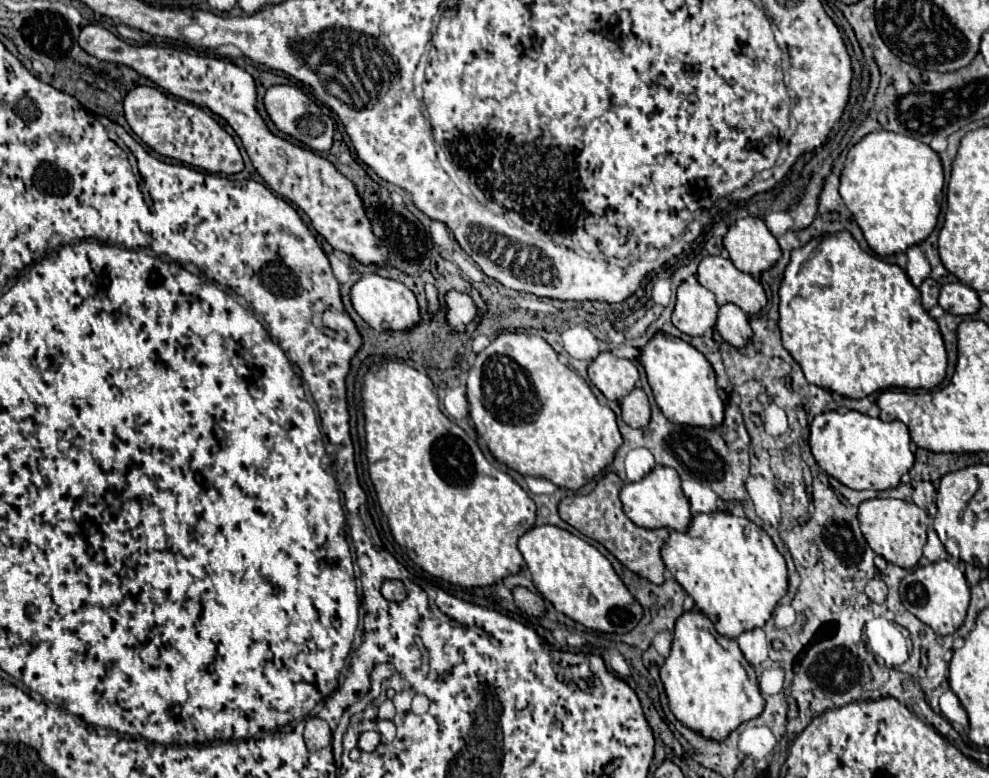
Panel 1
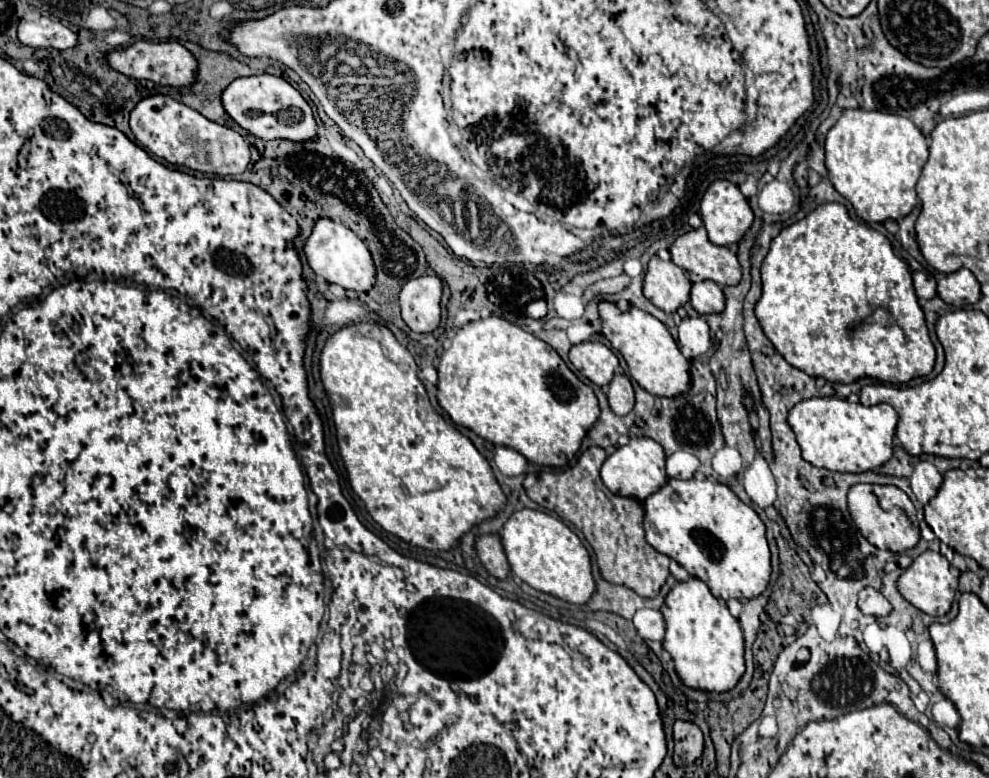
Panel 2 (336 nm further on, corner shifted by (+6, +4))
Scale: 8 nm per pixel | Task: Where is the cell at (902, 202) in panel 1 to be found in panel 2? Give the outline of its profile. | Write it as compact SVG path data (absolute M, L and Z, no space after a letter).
M844 110L826 136L826 168L834 188L852 204L858 218L868 224L902 220L918 204L916 182L928 158L928 142L908 118Z

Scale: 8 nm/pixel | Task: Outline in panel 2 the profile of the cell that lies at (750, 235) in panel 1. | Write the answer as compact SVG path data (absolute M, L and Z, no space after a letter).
M716 180L700 204L708 238L718 246L734 246L754 222L754 212L740 188L728 180Z

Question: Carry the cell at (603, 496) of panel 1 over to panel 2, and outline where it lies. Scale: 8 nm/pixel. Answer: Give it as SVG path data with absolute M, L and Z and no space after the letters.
M588 448L578 462L564 472L528 472L524 488L530 500L556 512L562 520L572 522L590 542L596 552L602 576L612 584L622 584L634 590L638 596L656 598L668 578L670 558L656 552L644 540L644 506L632 498L620 498L612 494L600 478L600 468L606 460L604 448Z

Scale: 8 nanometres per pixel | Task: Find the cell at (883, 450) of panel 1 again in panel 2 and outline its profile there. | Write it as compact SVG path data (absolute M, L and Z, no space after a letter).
M830 396L798 402L788 414L788 424L792 426L802 448L802 458L812 466L832 472L860 474L876 470L892 458L898 414L890 404L866 408L862 404L852 404L844 398Z

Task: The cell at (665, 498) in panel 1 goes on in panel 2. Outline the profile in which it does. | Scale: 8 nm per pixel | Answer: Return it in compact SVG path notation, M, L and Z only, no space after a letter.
M630 438L626 446L618 446L602 464L602 482L612 494L644 502L650 494L658 492L668 482L664 462L666 462L666 456L658 442L650 438Z

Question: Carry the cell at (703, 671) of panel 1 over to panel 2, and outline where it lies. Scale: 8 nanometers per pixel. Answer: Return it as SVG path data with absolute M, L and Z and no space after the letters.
M690 578L688 582L678 582L666 596L662 614L666 620L666 638L662 646L670 652L674 670L684 686L722 694L740 682L746 672L744 636L740 624L732 618L728 606L712 596L702 580Z

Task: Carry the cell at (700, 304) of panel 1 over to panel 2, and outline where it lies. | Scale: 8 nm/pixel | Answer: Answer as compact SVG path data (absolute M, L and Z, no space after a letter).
M654 256L644 276L644 296L664 312L676 312L690 300L692 282L674 264Z

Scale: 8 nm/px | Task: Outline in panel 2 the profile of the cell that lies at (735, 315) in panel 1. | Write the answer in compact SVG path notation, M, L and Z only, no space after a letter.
M698 282L692 286L690 304L698 314L720 314L726 306L724 292L716 282Z

